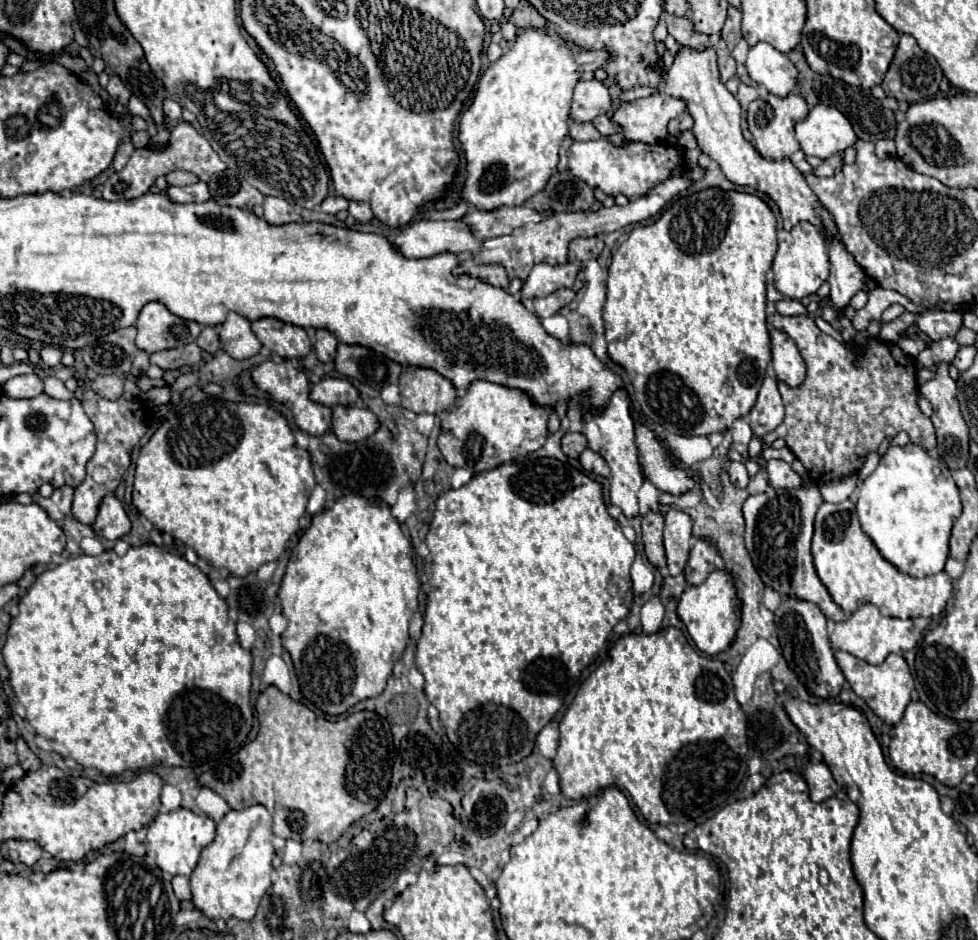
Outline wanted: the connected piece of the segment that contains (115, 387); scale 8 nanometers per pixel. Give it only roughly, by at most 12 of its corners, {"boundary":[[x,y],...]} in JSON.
{"boundary":[[97,376],[91,388],[105,400],[123,396],[119,376]]}

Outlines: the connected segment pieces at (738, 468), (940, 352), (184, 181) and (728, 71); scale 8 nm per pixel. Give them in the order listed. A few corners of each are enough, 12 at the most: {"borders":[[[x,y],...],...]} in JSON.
{"borders":[[[731,462],[731,482],[737,488],[747,488],[749,474],[745,464]],[[943,338],[925,348],[917,360],[953,362],[959,346],[955,338]],[[175,170],[165,178],[171,186],[187,186],[199,180],[193,172]],[[719,50],[721,82],[735,76],[735,60]]]}

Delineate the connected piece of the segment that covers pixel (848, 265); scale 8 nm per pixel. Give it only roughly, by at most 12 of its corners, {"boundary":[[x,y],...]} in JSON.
{"boundary":[[829,242],[831,294],[837,316],[865,288],[863,268]]}

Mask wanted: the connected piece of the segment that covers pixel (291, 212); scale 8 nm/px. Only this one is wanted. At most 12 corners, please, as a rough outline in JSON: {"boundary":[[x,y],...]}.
{"boundary":[[267,196],[263,218],[271,224],[301,220],[297,208],[283,198]]}

